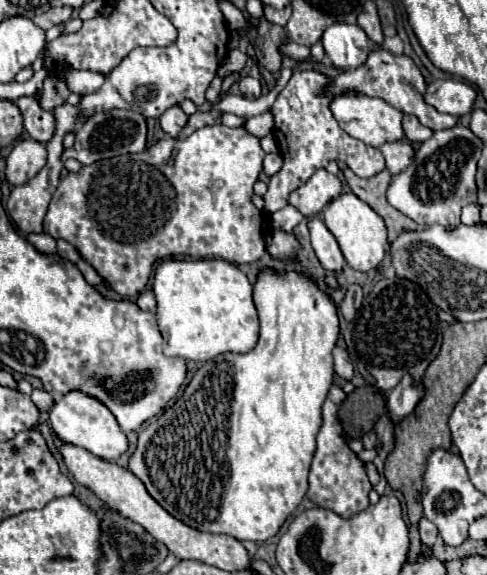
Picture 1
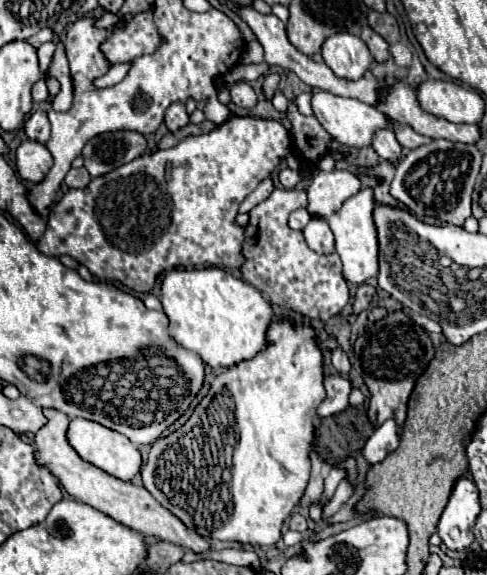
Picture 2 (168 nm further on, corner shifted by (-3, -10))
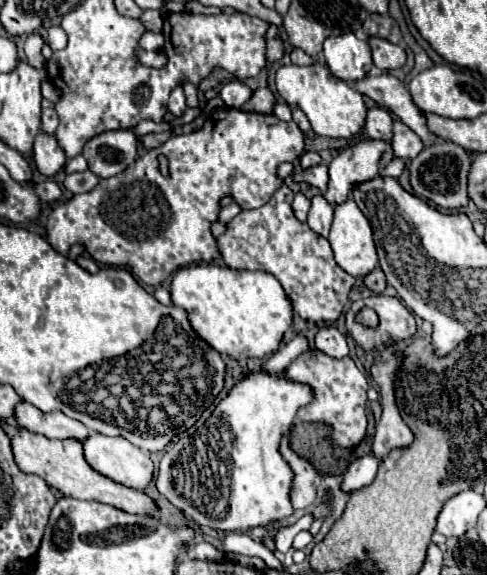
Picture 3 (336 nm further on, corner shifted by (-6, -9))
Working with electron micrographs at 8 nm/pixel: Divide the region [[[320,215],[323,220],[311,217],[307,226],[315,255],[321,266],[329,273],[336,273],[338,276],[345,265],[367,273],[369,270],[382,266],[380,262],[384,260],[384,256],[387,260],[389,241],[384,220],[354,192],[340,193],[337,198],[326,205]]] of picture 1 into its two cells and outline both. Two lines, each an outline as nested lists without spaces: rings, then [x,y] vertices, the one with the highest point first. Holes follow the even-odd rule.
[[[354,192],[340,193],[337,198],[326,205],[320,215],[328,230],[334,234],[334,238],[338,241],[346,266],[367,273],[369,270],[372,271],[382,266],[380,262],[384,260],[384,256],[387,260],[389,241],[384,220],[370,208],[370,205],[360,200]]]
[[[311,217],[307,226],[310,230],[312,248],[314,248],[321,266],[329,273],[336,273],[338,276],[346,265],[346,261],[344,261],[344,255],[342,255],[342,250],[340,250],[338,241],[334,238],[334,234],[328,230],[324,221],[320,218]]]

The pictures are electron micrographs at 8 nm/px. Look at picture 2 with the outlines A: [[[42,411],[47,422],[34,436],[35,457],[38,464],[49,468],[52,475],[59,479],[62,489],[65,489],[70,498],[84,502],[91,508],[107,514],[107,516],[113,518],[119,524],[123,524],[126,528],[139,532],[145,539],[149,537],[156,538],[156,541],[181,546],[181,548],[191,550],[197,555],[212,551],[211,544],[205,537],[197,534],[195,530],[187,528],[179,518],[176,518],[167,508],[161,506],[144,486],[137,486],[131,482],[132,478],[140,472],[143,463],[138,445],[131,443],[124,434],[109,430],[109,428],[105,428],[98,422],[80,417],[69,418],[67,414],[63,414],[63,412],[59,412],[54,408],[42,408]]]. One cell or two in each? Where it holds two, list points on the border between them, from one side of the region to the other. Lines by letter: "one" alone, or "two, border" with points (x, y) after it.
A: two, border (70, 418), (65, 433), (70, 446), (83, 459), (120, 479), (130, 481)

